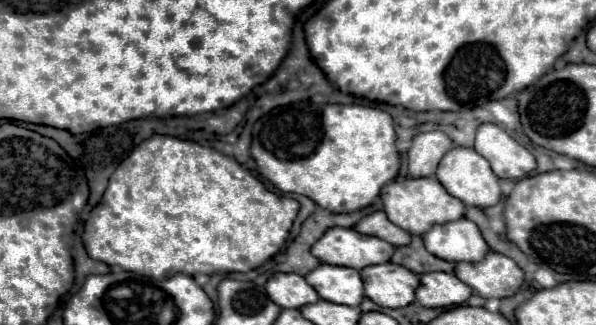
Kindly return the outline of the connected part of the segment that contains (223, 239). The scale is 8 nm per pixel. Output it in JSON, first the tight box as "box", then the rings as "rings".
{"box":[84,135,298,279],"rings":[[[152,135],[112,173],[102,201],[86,221],[84,247],[96,261],[118,265],[152,279],[168,279],[174,273],[246,273],[264,265],[264,261],[272,259],[284,247],[298,207],[298,201],[268,191],[248,169],[228,155],[194,141]]]}

